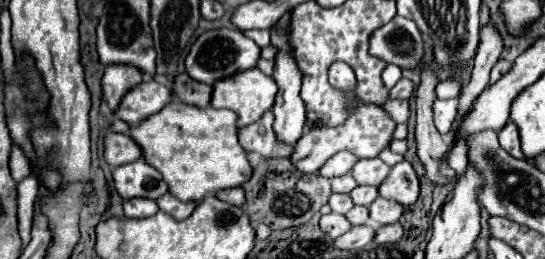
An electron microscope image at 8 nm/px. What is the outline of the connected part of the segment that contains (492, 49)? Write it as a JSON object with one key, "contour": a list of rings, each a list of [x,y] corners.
{"contour":[[[488,22],[482,30],[482,42],[480,42],[476,58],[474,58],[474,70],[470,74],[470,82],[462,88],[462,92],[458,96],[460,104],[458,104],[458,116],[454,120],[454,132],[458,130],[458,124],[462,122],[462,118],[470,112],[474,100],[484,90],[484,86],[488,82],[488,74],[490,74],[492,66],[498,62],[500,52],[502,52],[500,32],[496,30],[496,26],[492,22]]]}

